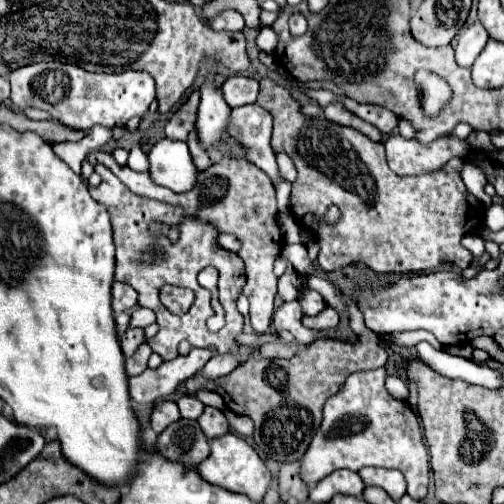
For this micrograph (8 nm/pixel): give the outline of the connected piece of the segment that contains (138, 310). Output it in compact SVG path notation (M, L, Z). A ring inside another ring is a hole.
M136 306L132 310L132 320L130 320L130 326L138 326L138 328L146 328L148 324L152 324L156 318L154 318L154 312L152 310L146 310L142 306Z

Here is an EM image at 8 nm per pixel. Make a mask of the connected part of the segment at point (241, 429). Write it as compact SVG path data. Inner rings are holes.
M224 410L224 414L226 414L226 420L230 422L230 428L234 428L240 436L252 436L254 424L252 424L250 418L240 416L240 414L234 414L232 410Z

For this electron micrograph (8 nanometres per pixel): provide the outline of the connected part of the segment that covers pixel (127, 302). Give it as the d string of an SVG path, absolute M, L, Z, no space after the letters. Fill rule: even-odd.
M122 282L112 284L112 310L114 310L114 314L130 312L136 304L138 304L138 294L134 292L132 286L122 284Z

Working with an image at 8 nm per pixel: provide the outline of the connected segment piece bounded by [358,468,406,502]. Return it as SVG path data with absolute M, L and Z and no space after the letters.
M362 468L360 478L366 486L378 486L384 488L392 500L400 500L406 494L406 480L402 472L398 470L388 470L388 468Z

